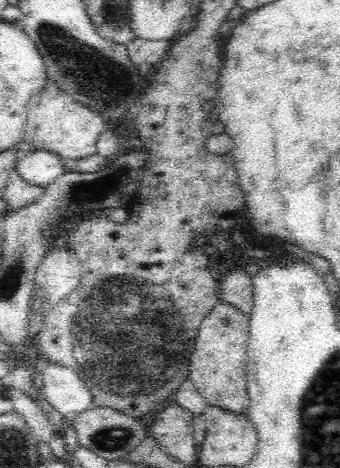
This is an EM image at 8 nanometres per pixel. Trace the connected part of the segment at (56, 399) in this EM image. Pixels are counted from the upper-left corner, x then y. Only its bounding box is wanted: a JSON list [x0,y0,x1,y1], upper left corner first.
[42,363,94,417]

